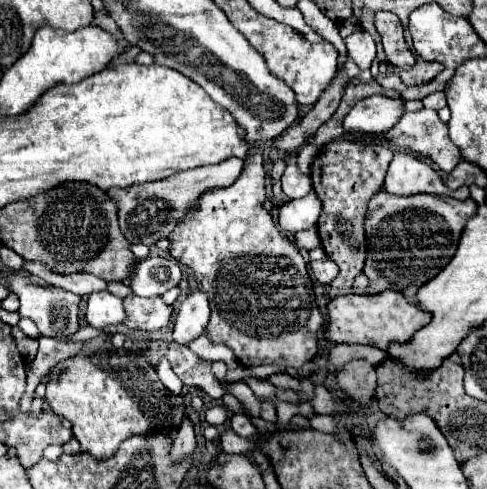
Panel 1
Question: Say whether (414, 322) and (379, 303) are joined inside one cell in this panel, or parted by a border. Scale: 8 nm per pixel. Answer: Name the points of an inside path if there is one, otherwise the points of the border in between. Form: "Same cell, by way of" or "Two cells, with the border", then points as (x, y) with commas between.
Same cell, by way of (398, 314)

